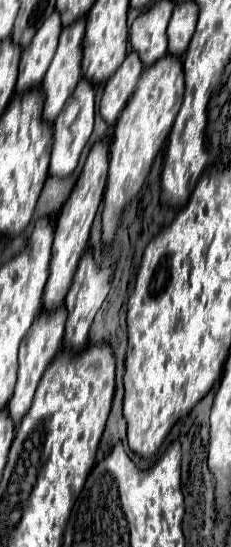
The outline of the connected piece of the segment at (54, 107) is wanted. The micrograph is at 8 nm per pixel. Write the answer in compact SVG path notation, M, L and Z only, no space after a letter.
M78 18L74 24L66 26L60 34L58 50L52 58L52 64L42 80L46 92L44 102L44 120L54 122L66 100L74 92L80 80L80 62L82 62L82 38L84 38L84 18Z

